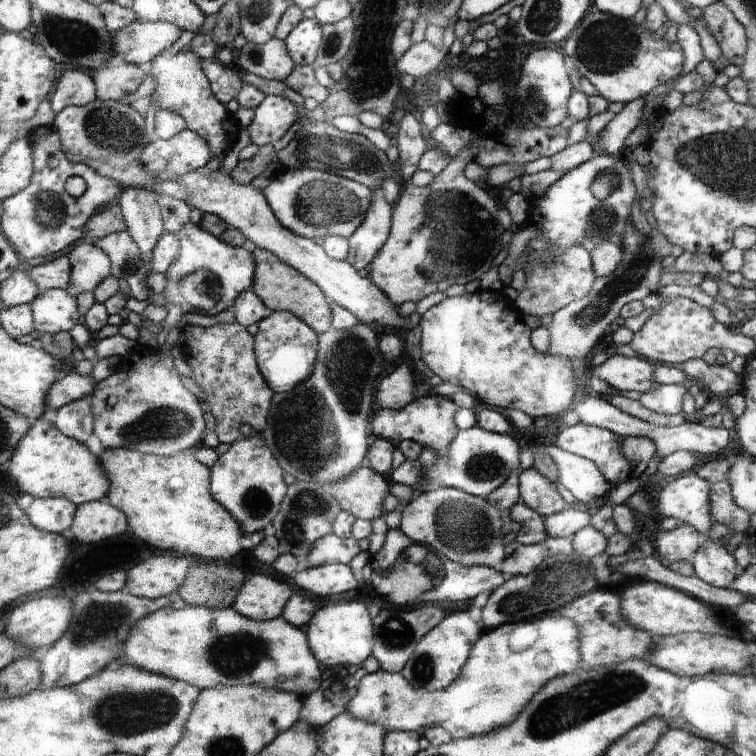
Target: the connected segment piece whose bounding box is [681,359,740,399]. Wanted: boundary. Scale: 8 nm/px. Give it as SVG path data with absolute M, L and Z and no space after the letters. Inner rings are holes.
M702 359L688 360L681 369L686 375L702 380L715 397L729 398L738 393L740 381L728 365L709 366Z

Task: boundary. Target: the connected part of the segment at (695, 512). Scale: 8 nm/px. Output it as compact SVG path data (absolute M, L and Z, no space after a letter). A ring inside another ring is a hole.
M696 474L674 478L660 494L658 518L674 517L697 528L708 538L711 527L710 486Z

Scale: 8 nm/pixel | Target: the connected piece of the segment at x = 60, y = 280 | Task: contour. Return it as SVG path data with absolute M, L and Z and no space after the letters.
M70 255L62 256L52 262L33 267L29 272L30 277L39 285L41 292L50 289L72 290L73 263Z

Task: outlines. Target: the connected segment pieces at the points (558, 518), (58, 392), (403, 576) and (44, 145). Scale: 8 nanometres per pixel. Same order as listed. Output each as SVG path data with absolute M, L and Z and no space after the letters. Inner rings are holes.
M568 506L567 510L545 517L549 537L574 537L582 528L589 526L591 510L583 506Z
M68 366L57 385L49 393L47 410L60 411L68 404L93 396L96 388L97 381L93 374L82 376L80 372Z
M400 528L388 530L384 546L372 556L370 564L372 583L378 588L380 596L388 598L392 604L472 600L480 592L501 588L505 585L506 578L511 578L510 575L497 572L492 567L481 565L464 567L450 561L422 543L413 542Z
M56 125L33 130L29 139L35 159L33 182L22 193L3 202L5 212L1 216L1 230L20 256L32 260L60 254L78 244L86 236L89 221L108 206L120 202L124 189L112 177L97 172L88 164L70 161ZM74 175L83 177L87 182L87 191L78 199L64 189L68 178Z

